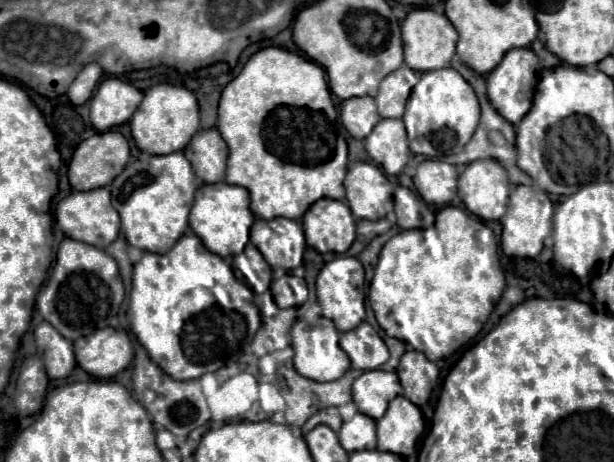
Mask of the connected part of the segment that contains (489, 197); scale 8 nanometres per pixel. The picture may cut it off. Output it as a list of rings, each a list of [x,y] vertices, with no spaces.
[[[477,160],[459,176],[459,198],[481,220],[499,220],[509,202],[509,178],[497,160]]]

